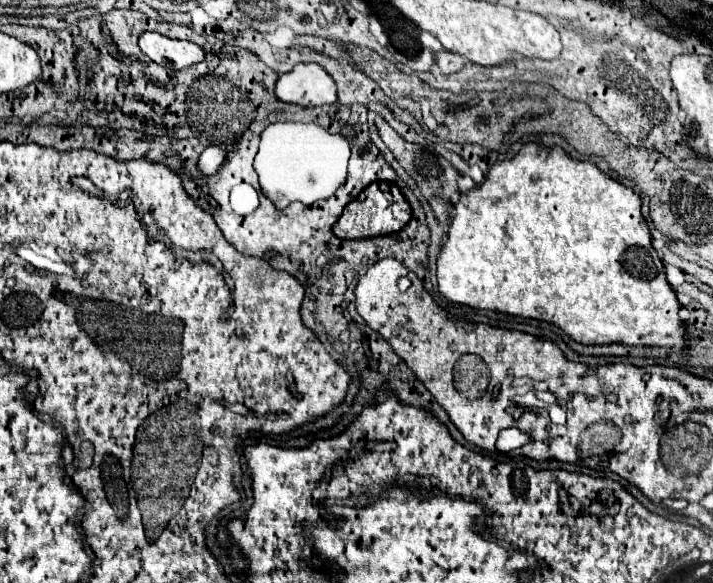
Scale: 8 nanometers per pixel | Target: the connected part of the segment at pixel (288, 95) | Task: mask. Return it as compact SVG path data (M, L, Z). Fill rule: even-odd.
M297 64L291 72L281 74L275 94L281 102L303 108L337 102L337 86L319 64Z

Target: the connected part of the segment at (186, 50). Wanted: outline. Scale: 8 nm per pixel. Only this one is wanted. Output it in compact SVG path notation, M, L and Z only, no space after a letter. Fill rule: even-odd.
M157 32L141 34L139 46L155 64L171 70L185 70L205 60L205 52L201 46L183 40L171 40Z

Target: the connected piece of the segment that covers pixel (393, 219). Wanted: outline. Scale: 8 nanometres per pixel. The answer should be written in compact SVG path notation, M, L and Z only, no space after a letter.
M375 182L375 184L369 184L359 194L357 200L345 206L341 218L333 226L333 232L337 238L363 240L363 238L375 238L375 236L387 236L387 234L399 232L409 220L411 220L411 206L401 194L401 190L393 182Z

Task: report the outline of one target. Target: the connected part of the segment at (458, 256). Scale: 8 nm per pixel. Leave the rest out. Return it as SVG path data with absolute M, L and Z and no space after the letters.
M533 142L525 144L513 160L495 162L495 166L487 172L485 182L481 186L473 188L467 194L459 194L459 200L455 202L455 214L449 226L449 238L441 248L441 254L437 260L437 280L439 280L439 292L455 304L465 304L479 310L495 310L495 312L519 316L519 318L543 320L559 326L569 338L573 338L579 344L619 342L627 346L655 346L655 348L669 348L677 352L683 352L685 348L687 334L679 318L681 304L677 300L675 290L667 282L663 262L659 260L655 248L651 246L651 234L645 218L641 216L641 198L631 188L603 174L595 164L571 160L559 146L545 148Z

